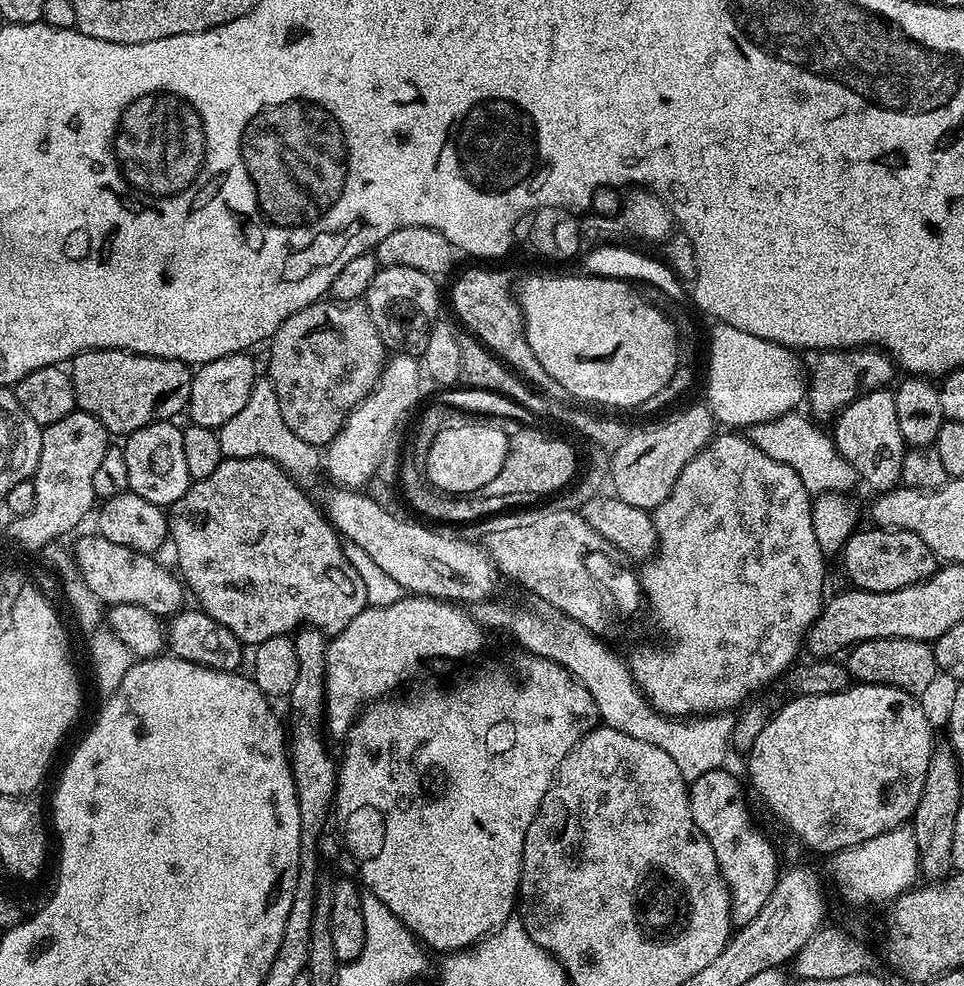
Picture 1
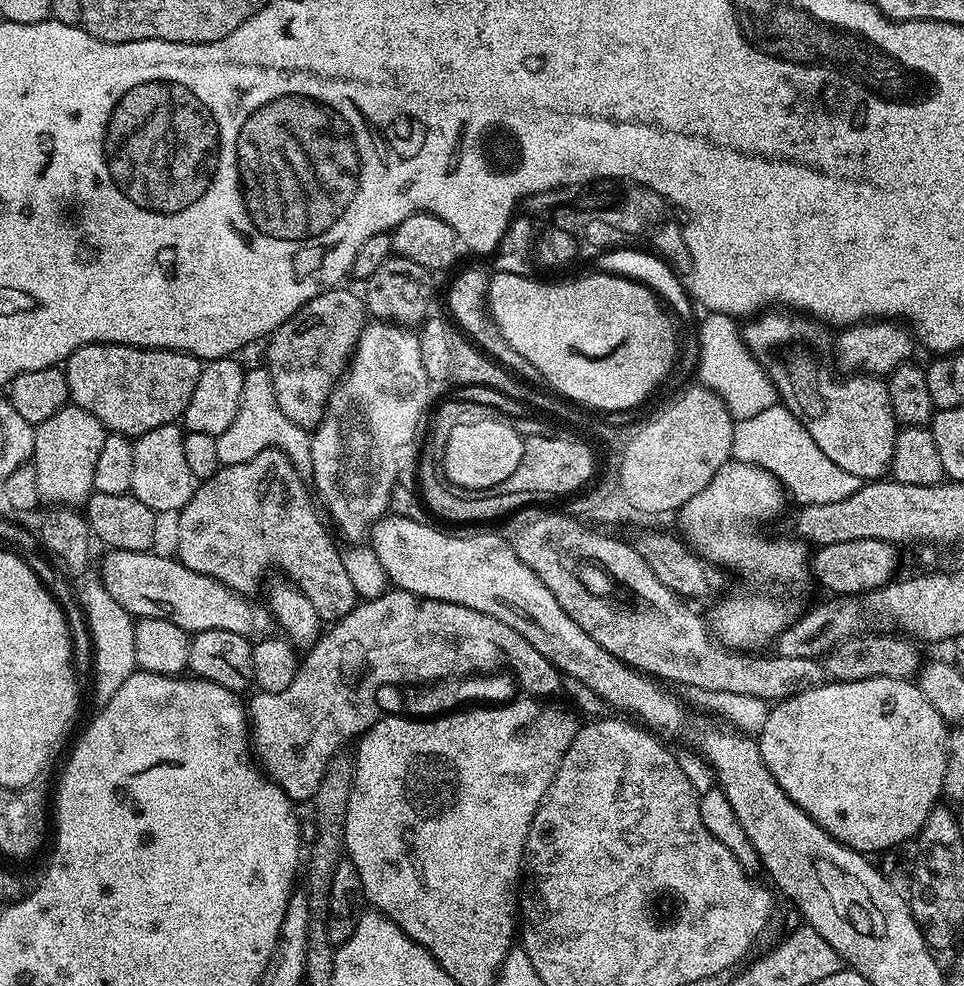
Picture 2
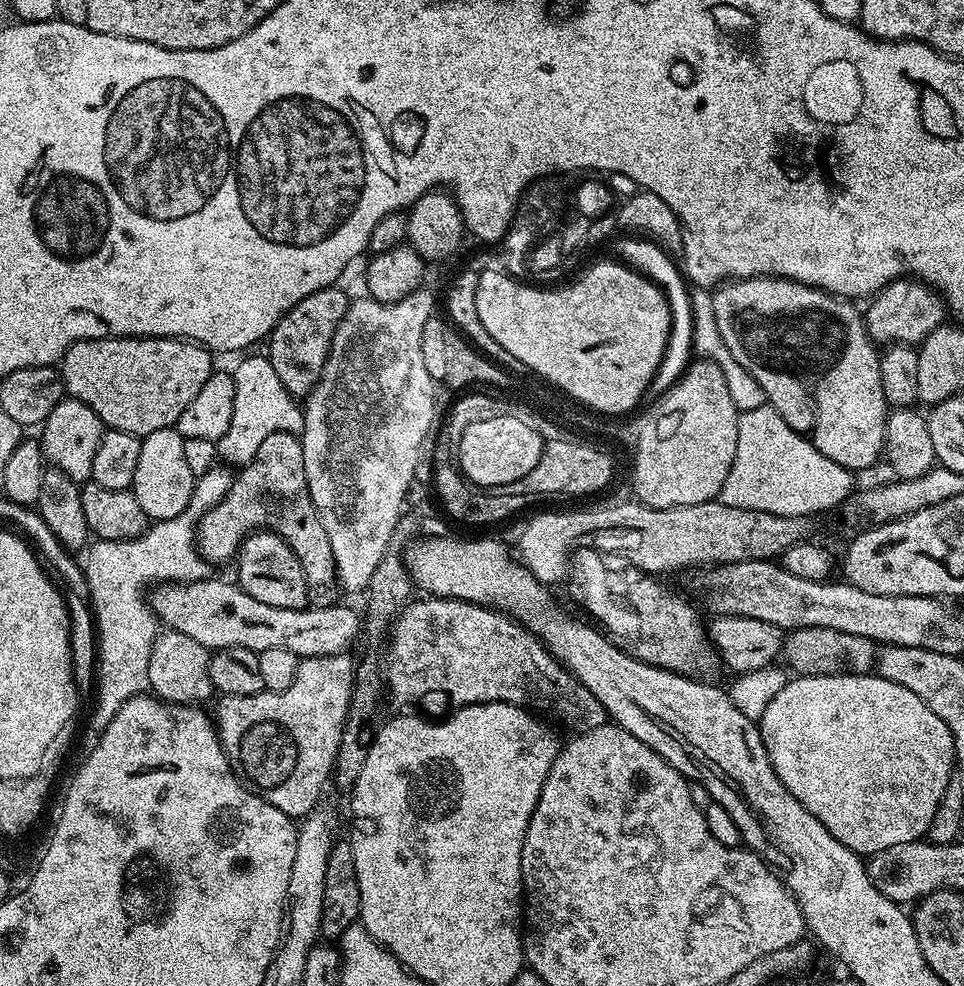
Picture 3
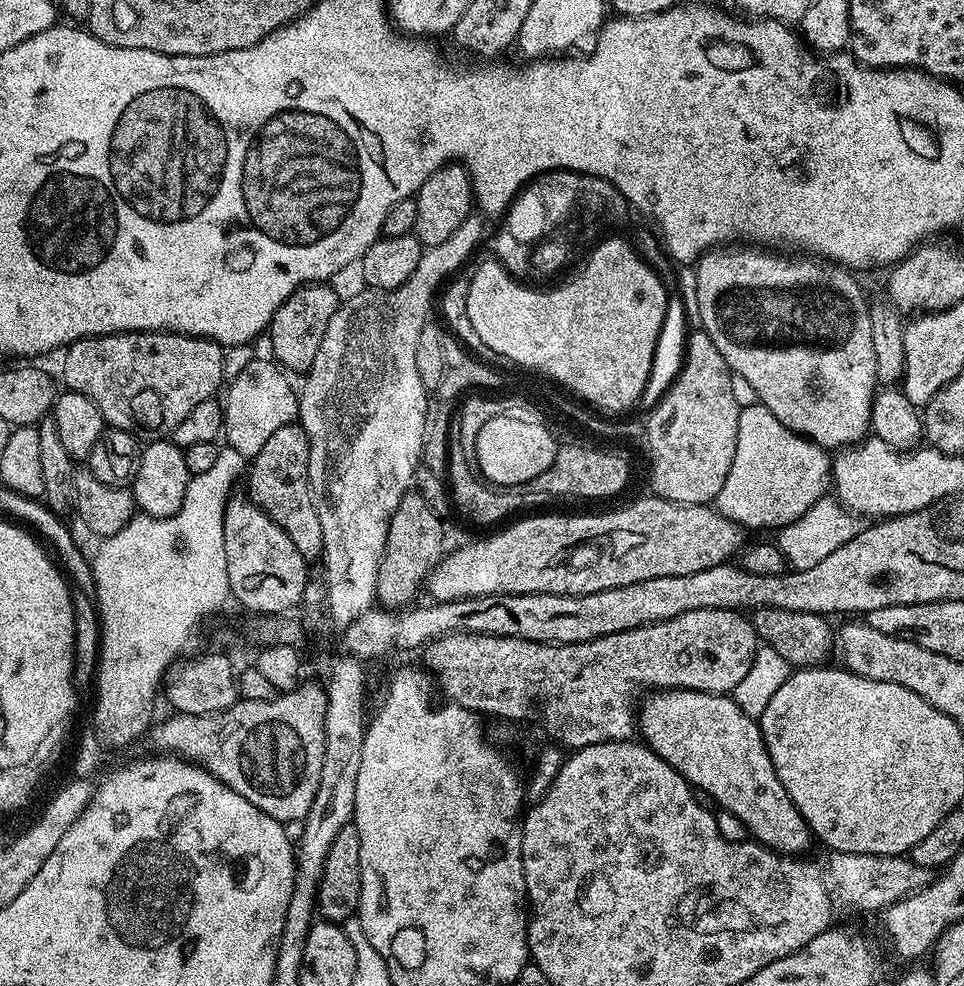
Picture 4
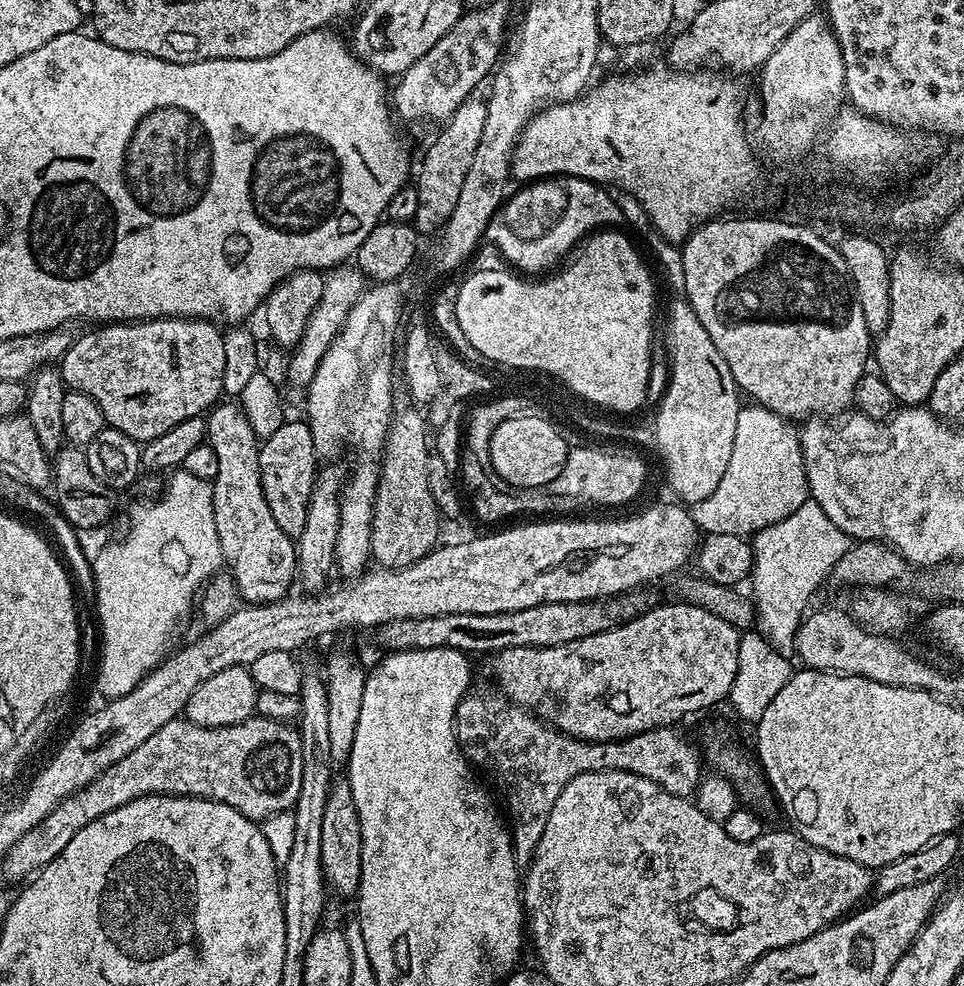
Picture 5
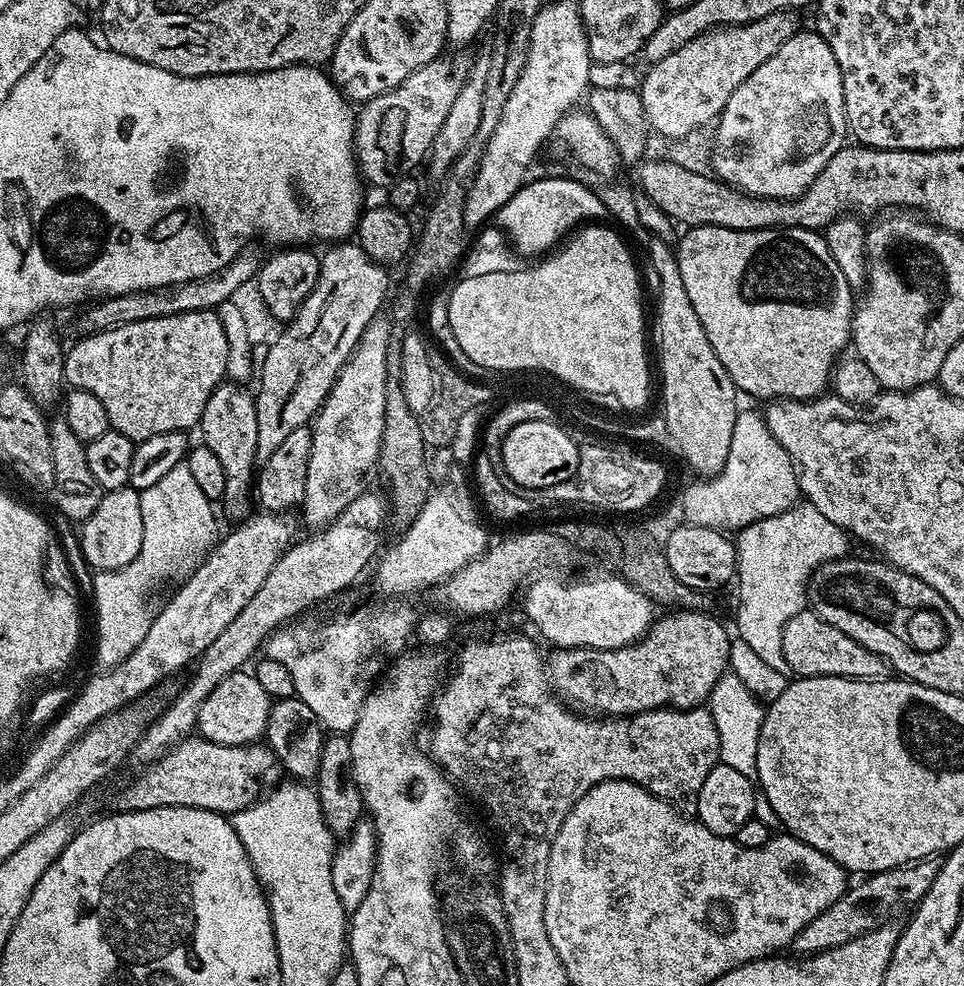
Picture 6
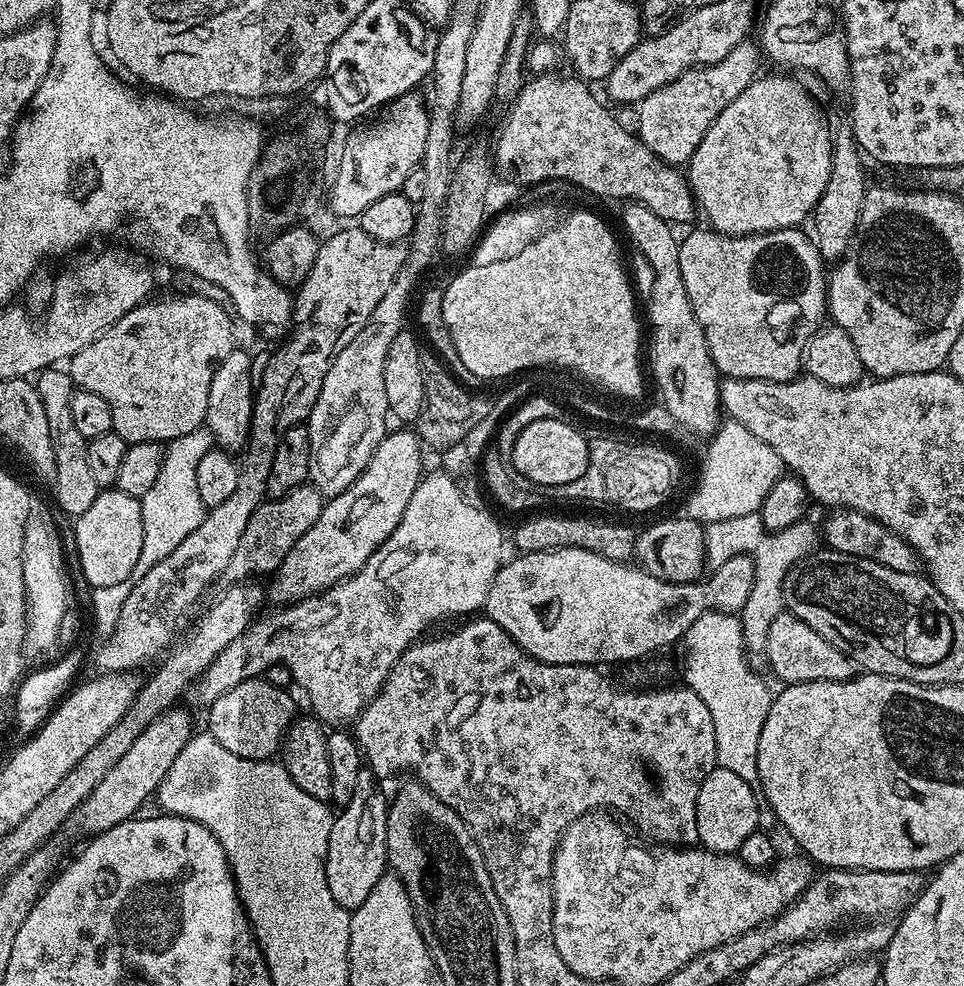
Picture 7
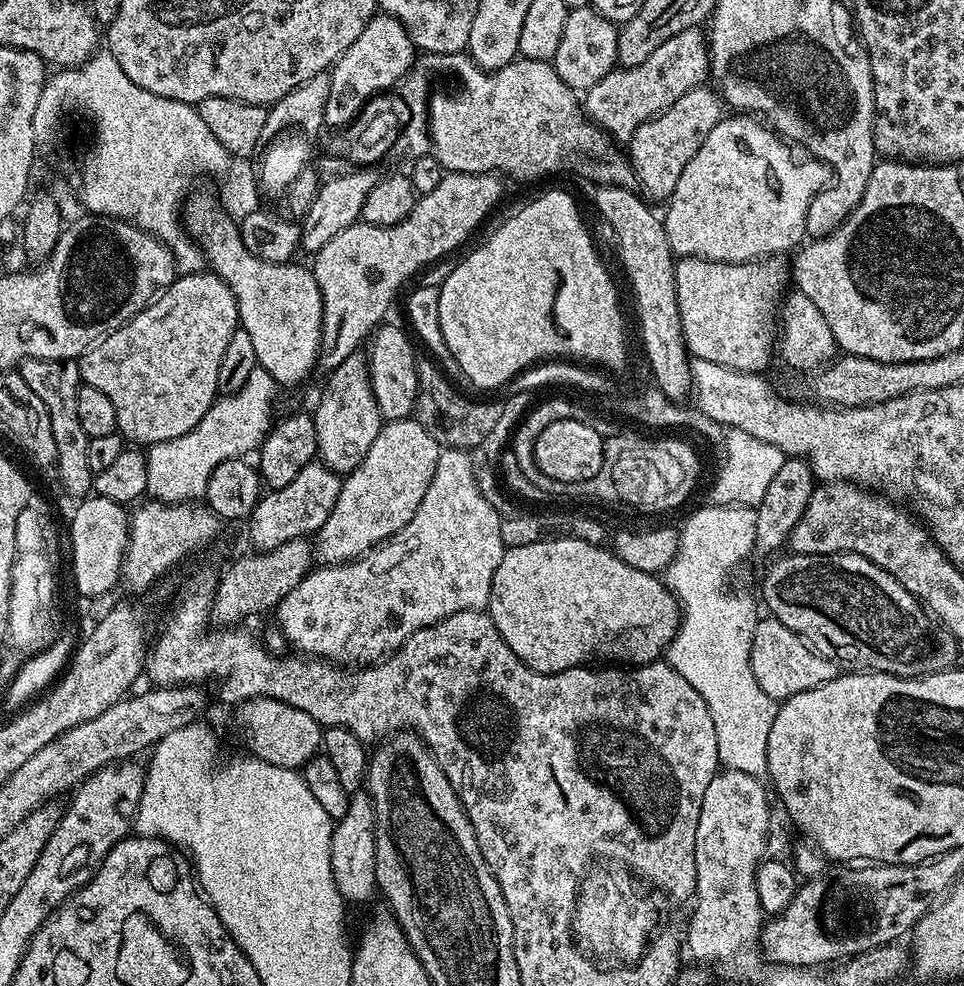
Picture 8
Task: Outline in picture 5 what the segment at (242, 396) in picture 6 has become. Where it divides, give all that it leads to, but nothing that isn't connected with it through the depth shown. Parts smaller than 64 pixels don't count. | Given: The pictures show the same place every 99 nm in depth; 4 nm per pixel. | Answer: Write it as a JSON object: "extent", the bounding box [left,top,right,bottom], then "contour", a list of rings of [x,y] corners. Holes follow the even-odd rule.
{"extent":[207,402,298,604],"contour":[[[220,402],[207,413],[207,444],[218,457],[218,474],[212,479],[212,501],[214,502],[214,526],[218,530],[218,542],[224,555],[223,563],[236,583],[237,593],[245,596],[248,604],[269,604],[289,595],[288,588],[298,576],[298,557],[293,537],[287,536],[278,526],[266,498],[262,494],[262,478],[260,477],[260,445],[261,441],[254,434],[246,414],[239,403]]]}

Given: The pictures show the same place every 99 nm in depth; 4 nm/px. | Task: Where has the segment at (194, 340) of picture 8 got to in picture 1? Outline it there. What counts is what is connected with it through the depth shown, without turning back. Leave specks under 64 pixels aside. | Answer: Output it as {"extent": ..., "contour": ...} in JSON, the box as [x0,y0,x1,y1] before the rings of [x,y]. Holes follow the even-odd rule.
{"extent":[70,348,193,434],"contour":[[[117,348],[80,352],[70,362],[76,407],[101,420],[109,433],[129,434],[156,421],[171,421],[188,407],[193,369],[166,358],[139,356]]]}

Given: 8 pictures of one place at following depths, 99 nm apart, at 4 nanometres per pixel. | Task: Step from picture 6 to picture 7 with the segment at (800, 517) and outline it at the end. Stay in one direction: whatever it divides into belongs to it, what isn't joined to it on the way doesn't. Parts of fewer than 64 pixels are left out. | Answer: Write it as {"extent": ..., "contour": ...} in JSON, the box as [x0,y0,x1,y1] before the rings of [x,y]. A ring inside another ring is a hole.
{"extent":[739,518,822,670],"contour":[[[805,518],[794,522],[794,526],[786,526],[786,530],[777,532],[759,532],[754,534],[751,555],[754,562],[754,584],[747,599],[745,608],[739,612],[740,625],[742,626],[742,639],[744,647],[749,653],[755,654],[750,663],[753,668],[760,670],[765,667],[766,661],[762,654],[766,650],[766,637],[770,631],[770,622],[778,618],[778,614],[784,608],[784,579],[789,570],[800,560],[811,556],[817,551],[822,536],[810,522]]]}

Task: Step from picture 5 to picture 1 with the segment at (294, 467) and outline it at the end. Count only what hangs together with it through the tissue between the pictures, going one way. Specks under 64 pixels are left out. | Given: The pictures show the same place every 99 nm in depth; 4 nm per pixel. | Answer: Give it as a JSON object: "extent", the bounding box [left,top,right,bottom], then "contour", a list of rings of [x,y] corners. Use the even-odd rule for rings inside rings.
{"extent":[167,456,369,646],"contour":[[[263,456],[226,458],[218,466],[218,470],[214,470],[214,474],[210,474],[210,478],[193,480],[189,484],[186,494],[182,494],[182,498],[178,498],[178,502],[174,502],[167,509],[170,544],[171,547],[176,547],[177,565],[175,564],[175,567],[184,581],[187,591],[191,595],[192,592],[196,595],[195,603],[206,615],[222,622],[222,626],[226,626],[226,630],[234,633],[240,639],[240,643],[245,646],[261,644],[266,642],[266,638],[287,636],[305,626],[321,628],[324,635],[331,638],[342,630],[346,630],[346,626],[350,626],[350,622],[354,622],[354,618],[358,618],[358,614],[362,614],[362,610],[369,607],[366,586],[362,586],[362,578],[358,578],[358,570],[354,570],[354,566],[350,566],[350,558],[346,558],[344,544],[336,528],[332,526],[327,515],[321,509],[319,512],[312,505],[311,498],[303,491],[307,492],[275,460],[266,460]]]}

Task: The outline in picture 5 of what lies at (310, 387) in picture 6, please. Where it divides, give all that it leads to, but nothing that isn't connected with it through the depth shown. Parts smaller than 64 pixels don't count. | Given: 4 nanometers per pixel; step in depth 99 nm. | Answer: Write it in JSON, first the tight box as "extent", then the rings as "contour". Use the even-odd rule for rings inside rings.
{"extent":[288,266,366,386],"contour":[[[337,266],[327,273],[322,298],[318,300],[318,306],[314,308],[314,314],[310,316],[310,322],[306,324],[306,330],[302,330],[302,338],[291,349],[288,360],[288,380],[292,384],[306,386],[314,378],[314,372],[318,370],[318,362],[330,350],[334,338],[342,330],[350,310],[366,291],[365,277],[352,266]]]}

